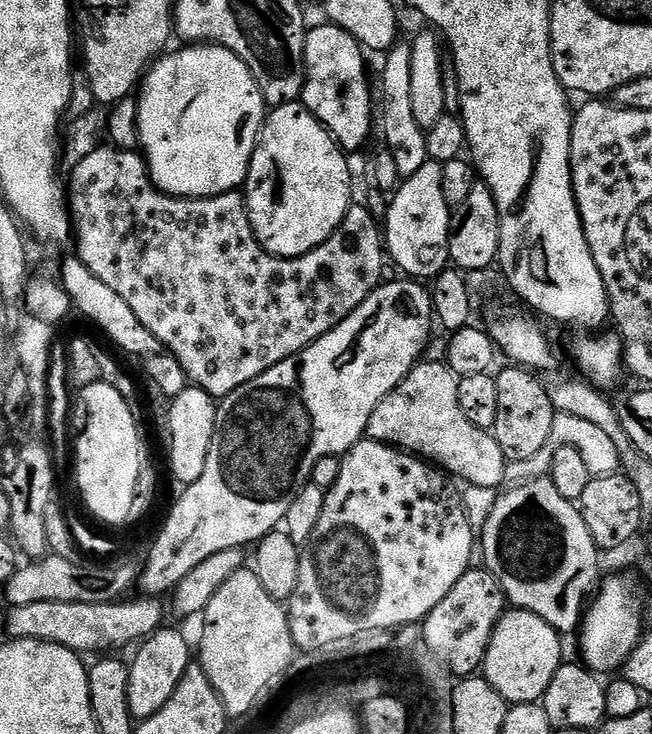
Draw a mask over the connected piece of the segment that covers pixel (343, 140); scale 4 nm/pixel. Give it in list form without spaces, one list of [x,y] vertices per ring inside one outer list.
[[[321,22],[317,28],[309,27],[304,34],[304,91],[302,93],[302,103],[306,110],[310,110],[310,114],[314,114],[314,118],[318,118],[318,122],[324,127],[334,138],[334,142],[340,148],[343,148],[345,153],[353,154],[368,140],[368,135],[374,132],[374,88],[368,85],[368,72],[364,69],[364,56],[366,57],[365,49],[360,47],[360,43],[350,34],[346,34],[346,30],[342,30],[338,26],[327,22]]]

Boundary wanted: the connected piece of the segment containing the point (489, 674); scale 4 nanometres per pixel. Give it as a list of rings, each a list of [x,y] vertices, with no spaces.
[[[519,610],[505,611],[494,626],[484,655],[482,675],[502,694],[509,705],[534,704],[543,701],[550,678],[560,669],[561,633],[555,632],[538,614]]]

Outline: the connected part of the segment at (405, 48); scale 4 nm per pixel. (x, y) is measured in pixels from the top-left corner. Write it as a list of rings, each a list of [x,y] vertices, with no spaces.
[[[397,42],[388,49],[383,57],[384,69],[380,72],[380,88],[378,84],[378,132],[384,135],[383,147],[394,154],[394,163],[398,166],[398,174],[407,178],[418,174],[428,161],[426,150],[426,130],[418,126],[414,119],[412,100],[410,98],[410,50],[411,43]]]

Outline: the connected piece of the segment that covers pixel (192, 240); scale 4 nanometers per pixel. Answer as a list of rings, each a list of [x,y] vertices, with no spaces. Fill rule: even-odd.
[[[101,146],[94,150],[87,158],[82,158],[78,166],[70,170],[69,178],[66,180],[66,203],[70,213],[70,219],[74,229],[75,251],[81,262],[100,278],[106,286],[110,286],[119,297],[133,310],[134,315],[146,330],[154,334],[154,337],[182,366],[182,370],[195,387],[209,392],[213,398],[222,398],[238,386],[258,378],[266,370],[270,370],[278,362],[282,362],[291,356],[310,346],[318,338],[322,338],[334,326],[342,323],[353,310],[365,300],[375,288],[379,288],[384,276],[384,260],[386,264],[386,245],[382,235],[381,225],[377,217],[373,216],[371,208],[363,203],[356,202],[348,209],[348,213],[342,218],[338,230],[322,242],[314,250],[310,250],[304,256],[296,256],[292,260],[285,260],[283,256],[271,256],[269,252],[256,241],[252,233],[252,223],[248,217],[248,206],[245,197],[239,191],[223,192],[220,196],[202,196],[189,198],[186,196],[168,196],[161,192],[152,183],[152,177],[148,174],[148,161],[144,159],[139,151],[115,146]]]

